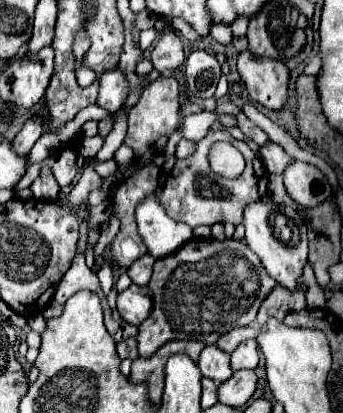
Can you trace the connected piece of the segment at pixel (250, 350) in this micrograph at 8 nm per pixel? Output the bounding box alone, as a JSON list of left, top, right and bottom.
[231,341,259,371]

